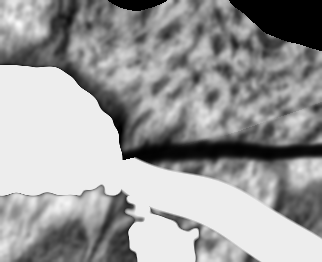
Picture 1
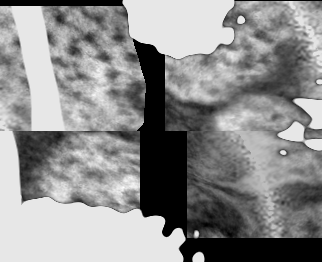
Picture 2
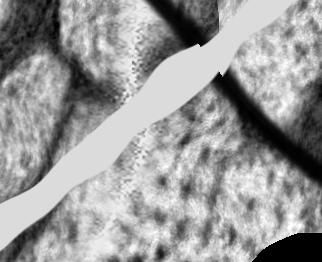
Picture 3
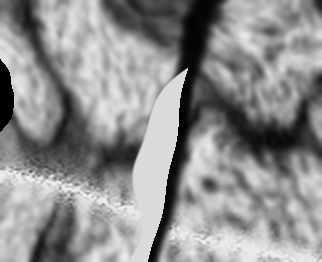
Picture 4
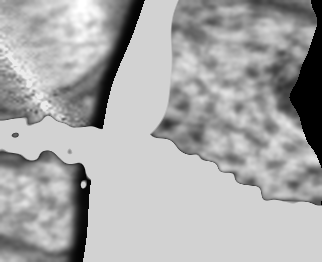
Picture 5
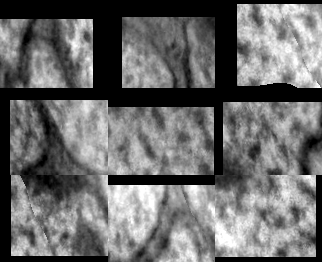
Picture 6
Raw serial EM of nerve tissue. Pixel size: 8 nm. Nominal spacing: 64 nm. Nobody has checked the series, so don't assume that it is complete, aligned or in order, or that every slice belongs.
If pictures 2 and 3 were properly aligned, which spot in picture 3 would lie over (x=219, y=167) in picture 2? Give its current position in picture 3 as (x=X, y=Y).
(x=202, y=19)

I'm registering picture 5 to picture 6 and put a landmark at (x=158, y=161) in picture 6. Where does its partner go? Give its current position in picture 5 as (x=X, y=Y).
(x=257, y=80)

